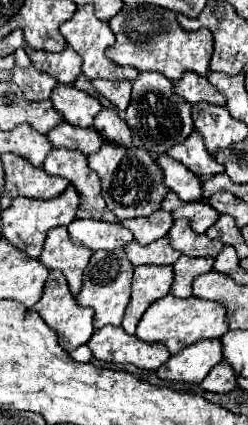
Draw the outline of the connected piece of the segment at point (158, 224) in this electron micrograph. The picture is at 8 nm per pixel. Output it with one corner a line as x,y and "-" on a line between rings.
162,209
160,213
152,213
152,217
138,217
132,221
124,221
122,225
132,231
134,239
140,245
148,245
156,239
162,239
172,227
172,223
174,223
172,217

